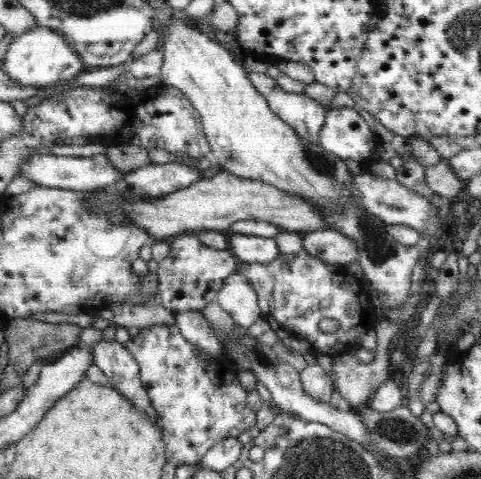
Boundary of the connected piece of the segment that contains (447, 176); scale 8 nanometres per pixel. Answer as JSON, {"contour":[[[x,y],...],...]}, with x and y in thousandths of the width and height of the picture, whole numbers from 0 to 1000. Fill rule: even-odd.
{"contour":[[[917,330],[909,342],[886,349],[881,365],[894,405],[906,403],[938,415],[967,392],[965,380],[954,376],[927,332]]]}

